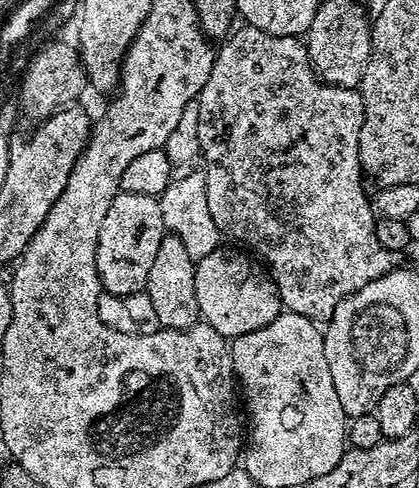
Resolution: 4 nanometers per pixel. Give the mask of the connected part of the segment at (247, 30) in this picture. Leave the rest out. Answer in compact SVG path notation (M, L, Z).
M248 24L235 28L217 46L212 75L208 75L208 83L204 83L196 100L199 105L200 161L206 164L204 172L208 183L208 211L212 219L216 219L216 227L223 238L231 237L232 240L247 245L242 247L251 254L259 253L263 257L261 260L273 277L283 306L289 312L304 315L315 323L326 323L345 297L352 296L362 287L367 287L368 283L380 279L385 273L396 268L400 261L399 254L380 247L380 239L376 239L374 230L374 207L368 193L366 197L365 187L362 186L364 174L360 163L360 127L364 123L364 103L361 92L357 88L345 89L322 80L315 73L310 56L306 54L305 44L299 38L268 35L268 31L260 31Z

